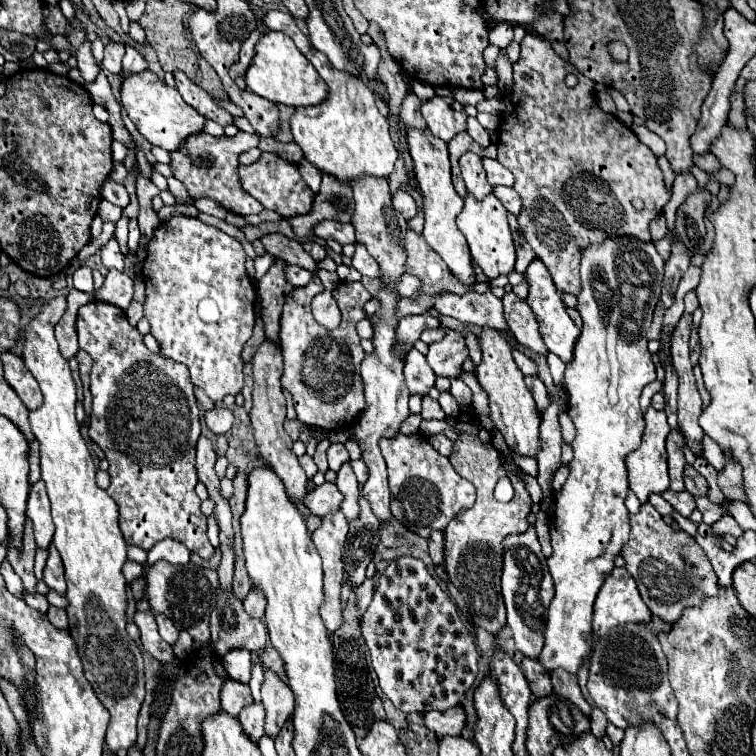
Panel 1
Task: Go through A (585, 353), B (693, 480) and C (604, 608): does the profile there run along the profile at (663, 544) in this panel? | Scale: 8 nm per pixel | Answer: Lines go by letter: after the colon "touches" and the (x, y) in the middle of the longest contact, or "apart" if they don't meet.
A: touches (629, 535)
B: apart
C: touches (638, 591)

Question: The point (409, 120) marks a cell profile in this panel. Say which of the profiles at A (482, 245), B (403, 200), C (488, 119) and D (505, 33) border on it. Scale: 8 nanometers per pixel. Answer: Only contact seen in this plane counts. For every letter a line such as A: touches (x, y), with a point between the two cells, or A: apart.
A: apart
B: apart
C: apart
D: apart

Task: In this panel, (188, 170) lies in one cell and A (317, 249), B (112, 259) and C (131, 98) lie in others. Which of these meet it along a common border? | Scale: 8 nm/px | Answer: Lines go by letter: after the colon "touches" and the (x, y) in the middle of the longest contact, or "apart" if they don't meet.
A: apart
B: apart
C: touches (185, 139)

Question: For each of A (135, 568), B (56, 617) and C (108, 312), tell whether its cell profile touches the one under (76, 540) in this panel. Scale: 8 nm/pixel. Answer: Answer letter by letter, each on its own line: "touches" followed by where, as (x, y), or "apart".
A: touches (123, 572)
B: touches (67, 617)
C: touches (118, 516)

